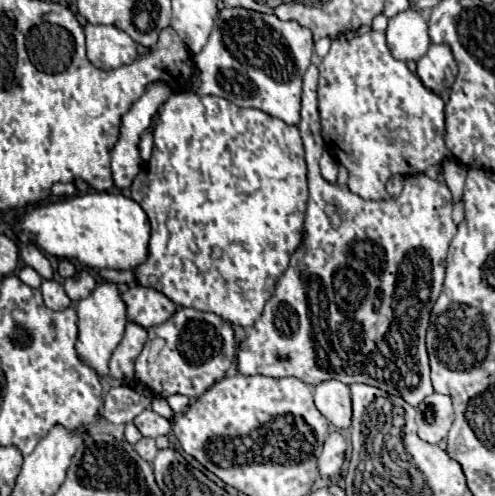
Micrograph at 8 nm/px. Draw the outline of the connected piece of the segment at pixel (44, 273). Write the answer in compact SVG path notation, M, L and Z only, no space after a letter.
M24 244L22 250L20 250L20 256L22 256L22 260L26 262L26 266L34 268L42 278L52 278L52 276L54 276L54 270L52 270L48 258L38 250L38 246L34 246L34 244Z

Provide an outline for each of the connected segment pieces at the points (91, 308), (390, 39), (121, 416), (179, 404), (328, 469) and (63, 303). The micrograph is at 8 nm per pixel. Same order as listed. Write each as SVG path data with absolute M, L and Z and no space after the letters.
M110 282L98 284L88 298L76 304L76 312L78 312L78 330L80 330L76 340L76 352L84 364L96 370L98 376L108 376L108 360L116 350L116 346L120 344L124 336L124 328L128 324L126 306L120 298L116 284L110 284Z
M408 8L388 20L386 42L396 60L410 62L426 54L430 46L428 24L414 8Z
M120 384L110 388L110 392L106 394L100 414L112 424L128 424L142 410L150 408L150 404L152 396L138 394L134 388Z
M180 394L170 396L170 398L166 398L166 400L168 400L168 404L170 404L170 408L172 408L174 412L184 412L184 410L188 408L188 404L190 404L190 398L188 398L188 396L180 396Z
M332 432L326 442L324 450L318 458L318 470L322 476L334 476L340 472L344 464L344 452L346 452L346 440L340 432Z
M42 280L40 292L44 296L44 304L52 310L64 310L72 306L72 300L68 300L68 294L64 292L64 286L56 280Z

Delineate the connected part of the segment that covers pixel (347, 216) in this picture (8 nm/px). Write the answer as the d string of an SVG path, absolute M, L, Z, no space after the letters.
M310 64L304 74L302 120L298 124L306 150L310 190L302 228L304 242L290 256L290 264L278 278L276 290L266 302L262 316L250 330L248 338L240 344L238 372L248 376L264 374L272 378L294 376L306 384L318 384L330 378L344 384L364 382L388 394L400 396L416 408L434 392L430 384L426 330L430 312L444 284L448 244L456 234L456 224L452 222L452 196L446 184L440 184L424 174L406 178L400 200L364 200L346 186L324 180L318 168L318 158L324 152L324 140L320 136L316 86L318 68Z

